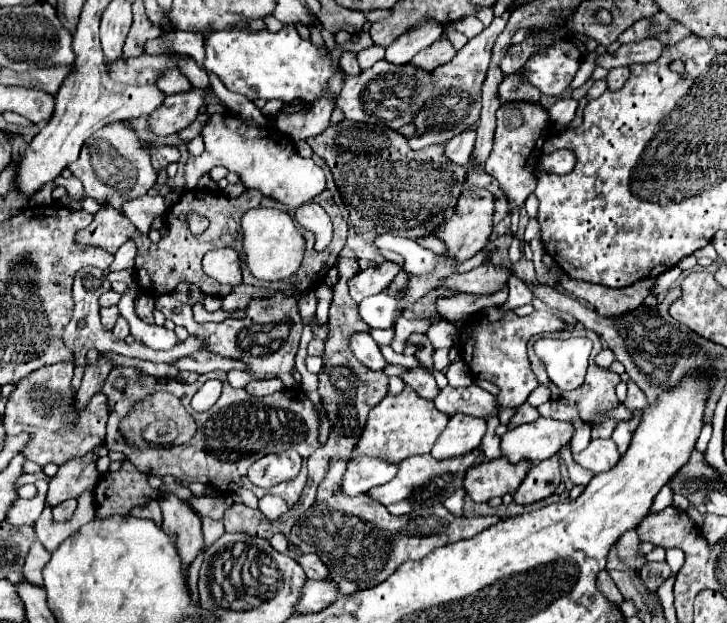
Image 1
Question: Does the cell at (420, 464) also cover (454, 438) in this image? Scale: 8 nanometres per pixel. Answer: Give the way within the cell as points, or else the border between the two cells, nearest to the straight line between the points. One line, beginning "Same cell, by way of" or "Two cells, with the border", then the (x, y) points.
Two cells, with the border (430, 453), (435, 459), (441, 460), (464, 455), (481, 446)

